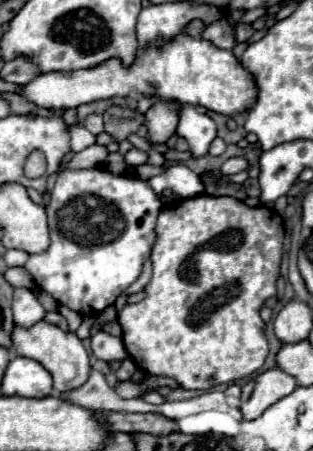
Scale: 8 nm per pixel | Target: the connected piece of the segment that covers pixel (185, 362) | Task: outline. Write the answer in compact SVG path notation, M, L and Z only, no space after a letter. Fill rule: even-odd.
M200 194L196 198L186 198L186 200L178 200L174 204L164 206L158 216L158 222L156 222L156 240L154 240L154 246L150 252L152 280L144 288L146 296L136 304L126 304L118 316L118 322L122 326L122 340L124 340L128 356L132 356L134 364L140 370L144 370L146 374L174 378L186 390L208 390L212 386L232 384L236 380L242 380L242 378L254 374L264 364L264 360L268 356L268 342L266 342L266 334L264 334L264 322L260 318L260 308L266 298L276 296L276 280L280 276L280 260L282 260L282 242L284 242L284 222L278 216L278 212L268 206L250 208L236 198L228 198L228 196L216 198L216 196L208 196L208 194Z

